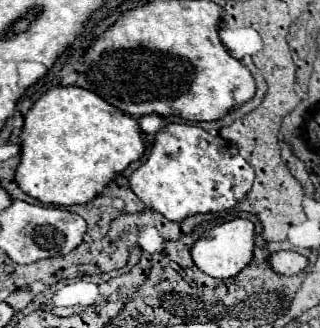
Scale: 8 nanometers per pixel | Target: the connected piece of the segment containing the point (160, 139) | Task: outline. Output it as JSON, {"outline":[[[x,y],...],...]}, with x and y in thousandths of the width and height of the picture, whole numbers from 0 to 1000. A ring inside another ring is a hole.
{"outline":[[[531,372],[488,409],[463,488],[406,537],[419,591],[525,671],[731,634],[781,585],[788,555],[794,512],[744,470],[738,445],[569,372]]]}

